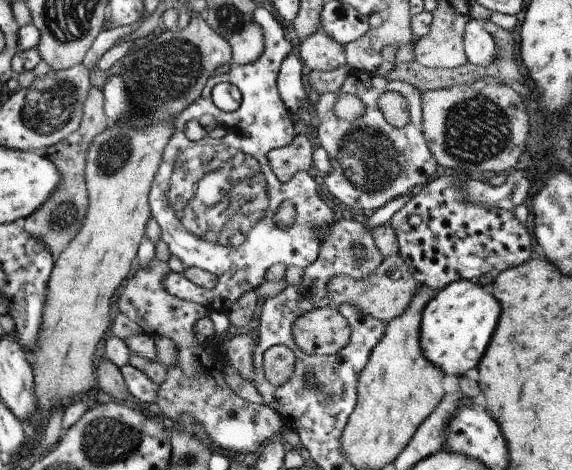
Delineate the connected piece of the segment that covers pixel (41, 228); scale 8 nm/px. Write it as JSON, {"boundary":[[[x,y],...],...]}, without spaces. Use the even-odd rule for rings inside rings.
{"boundary":[[[91,86],[91,92],[88,93],[87,100],[84,101],[83,120],[79,129],[70,136],[63,138],[62,141],[47,148],[49,152],[45,157],[51,159],[58,167],[63,175],[63,181],[38,210],[24,219],[24,227],[36,238],[44,240],[44,243],[51,248],[54,258],[57,258],[58,254],[62,253],[71,244],[83,228],[90,201],[85,182],[88,149],[92,146],[94,138],[103,133],[109,125],[110,120],[107,118],[106,99],[103,96],[103,90]]]}

